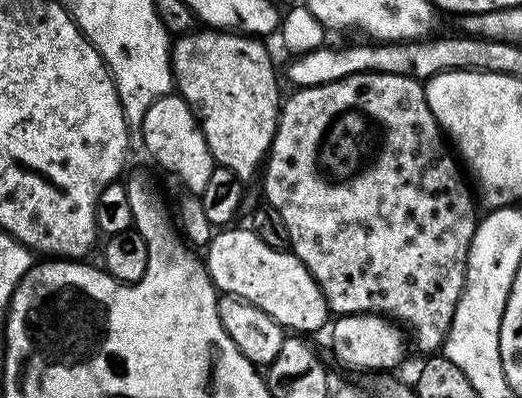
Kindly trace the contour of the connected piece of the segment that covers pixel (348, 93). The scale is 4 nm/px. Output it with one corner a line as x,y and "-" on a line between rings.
357,73
327,85
298,89
287,101
285,98
281,102
278,126
270,144
270,151
264,158
266,175
262,179
262,189
266,192
265,204
280,211
284,224
288,227
290,249
316,279
331,314
381,313
383,317
401,323
408,333
410,328
409,336
412,338
413,348
415,345
422,355
434,355
446,344
452,315
456,315
456,303
460,303
460,295
466,286
468,251
472,247
472,235
480,220
480,213
474,210
474,201
470,198
469,187
466,186
467,178
460,165
458,170
457,164
459,162
442,132
442,126
428,107
426,91
419,78
387,73

